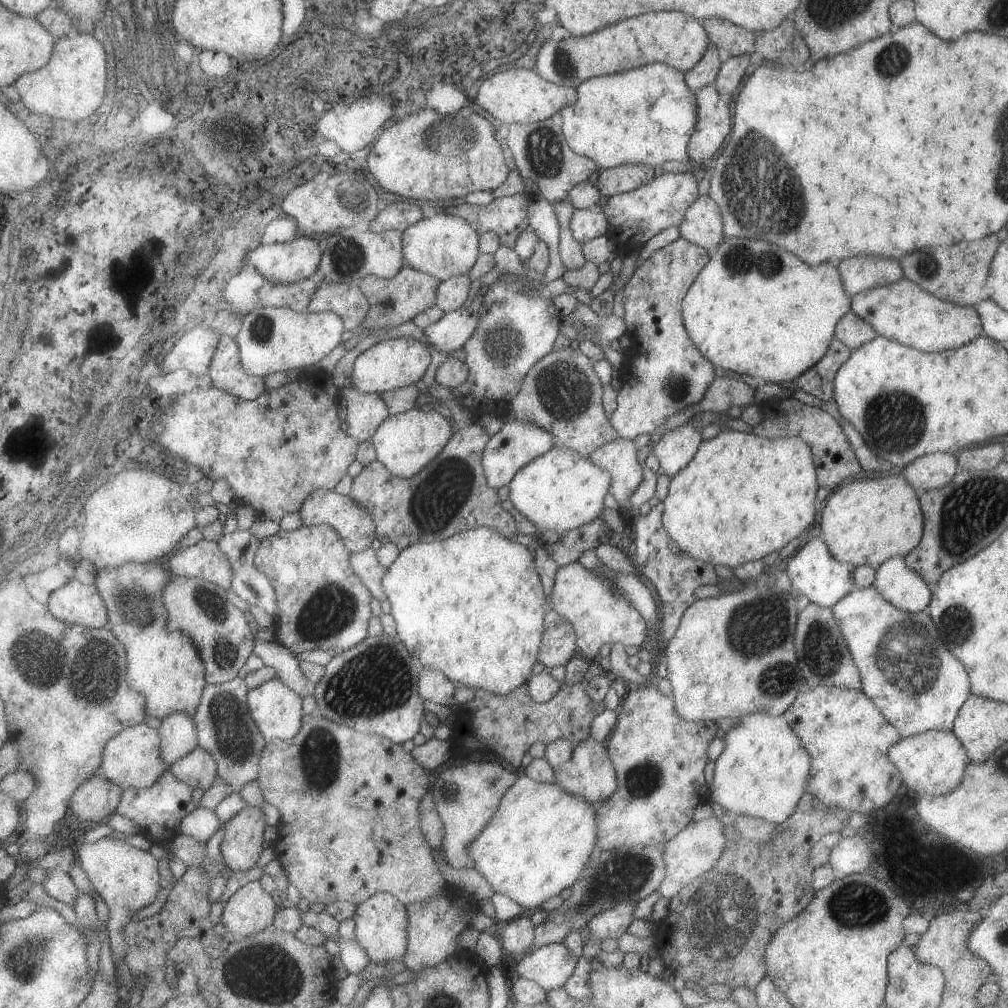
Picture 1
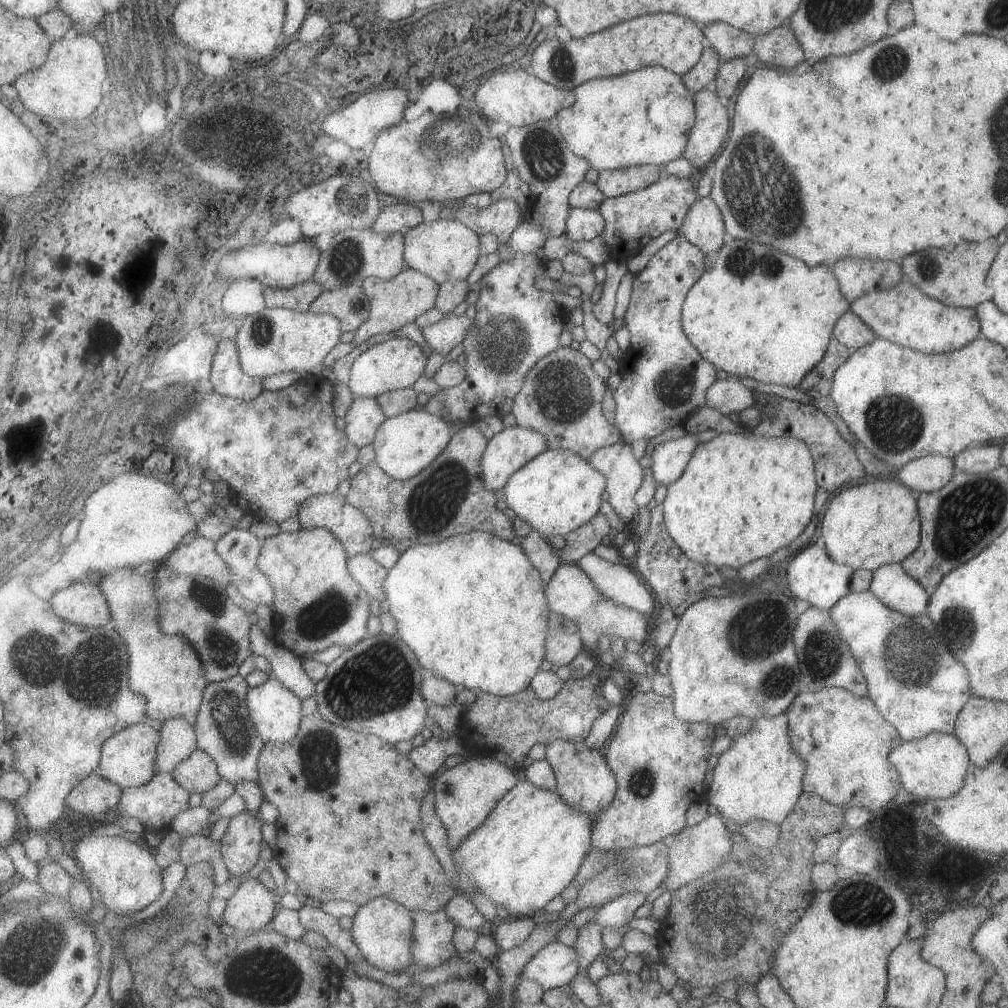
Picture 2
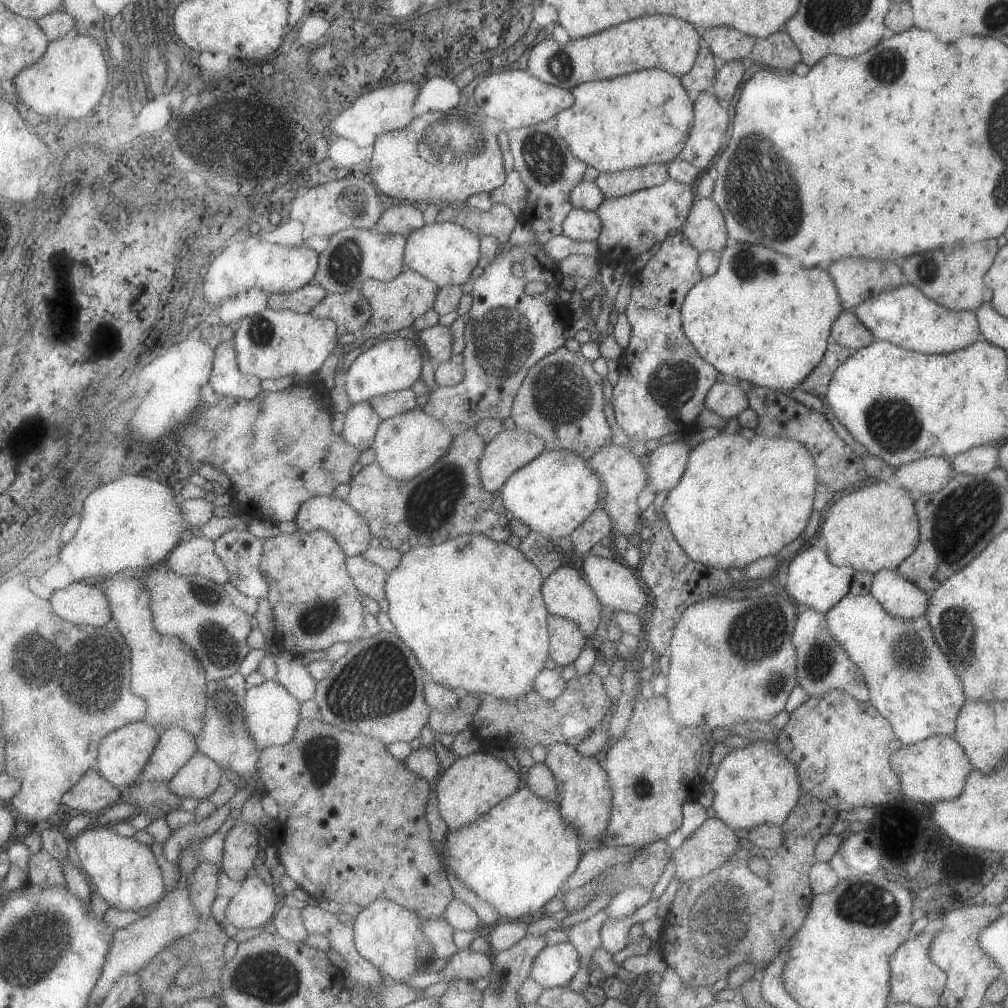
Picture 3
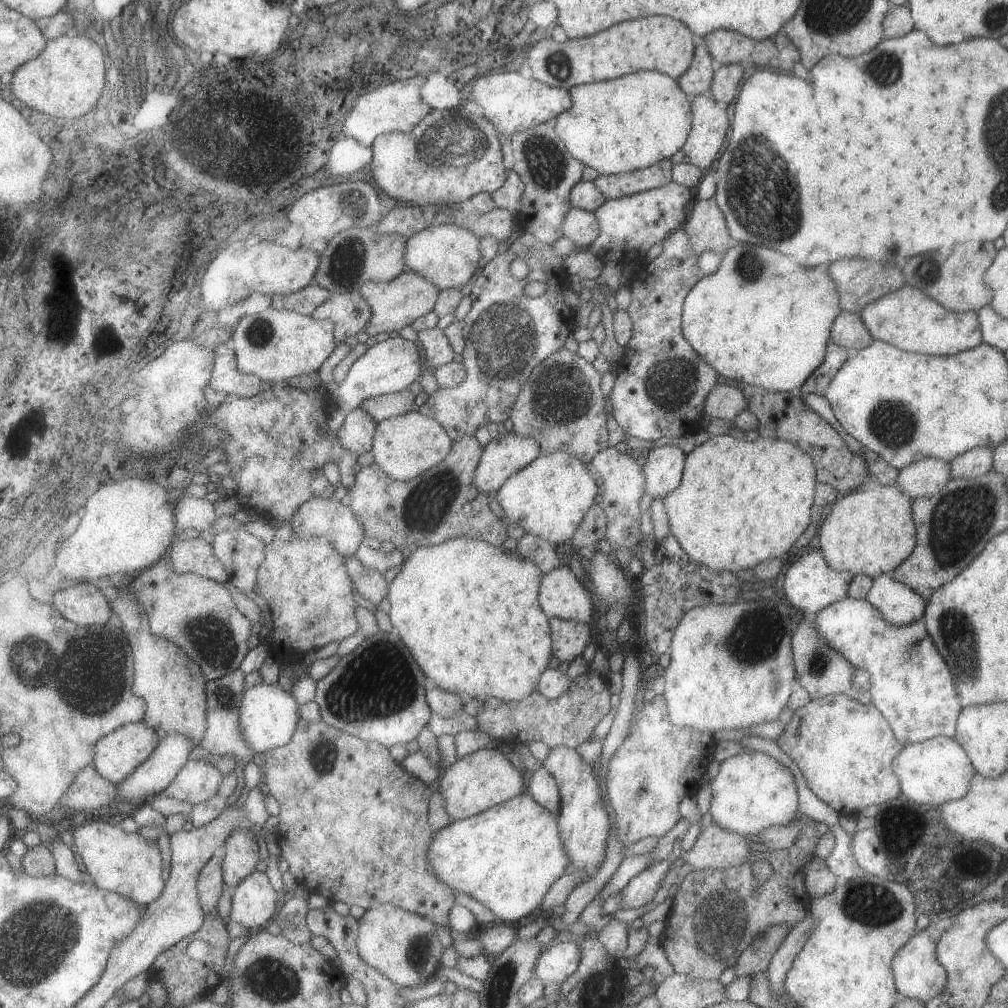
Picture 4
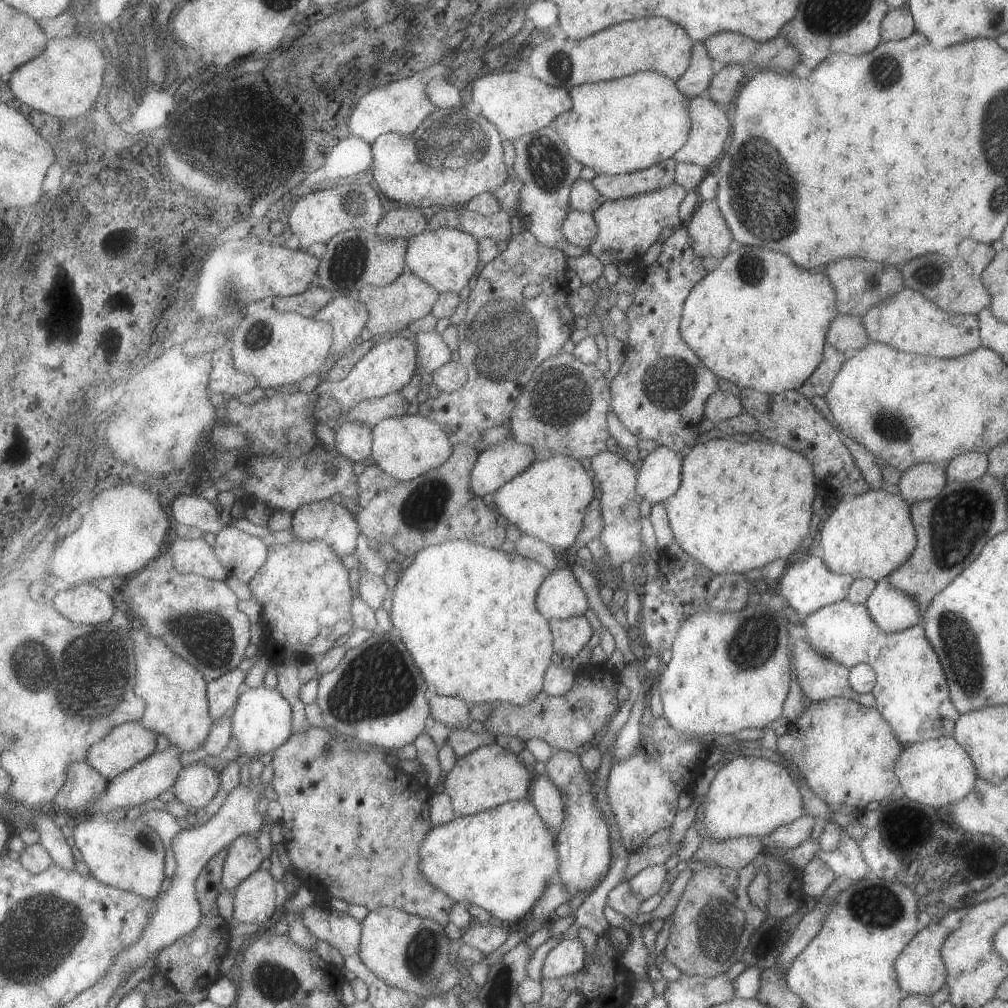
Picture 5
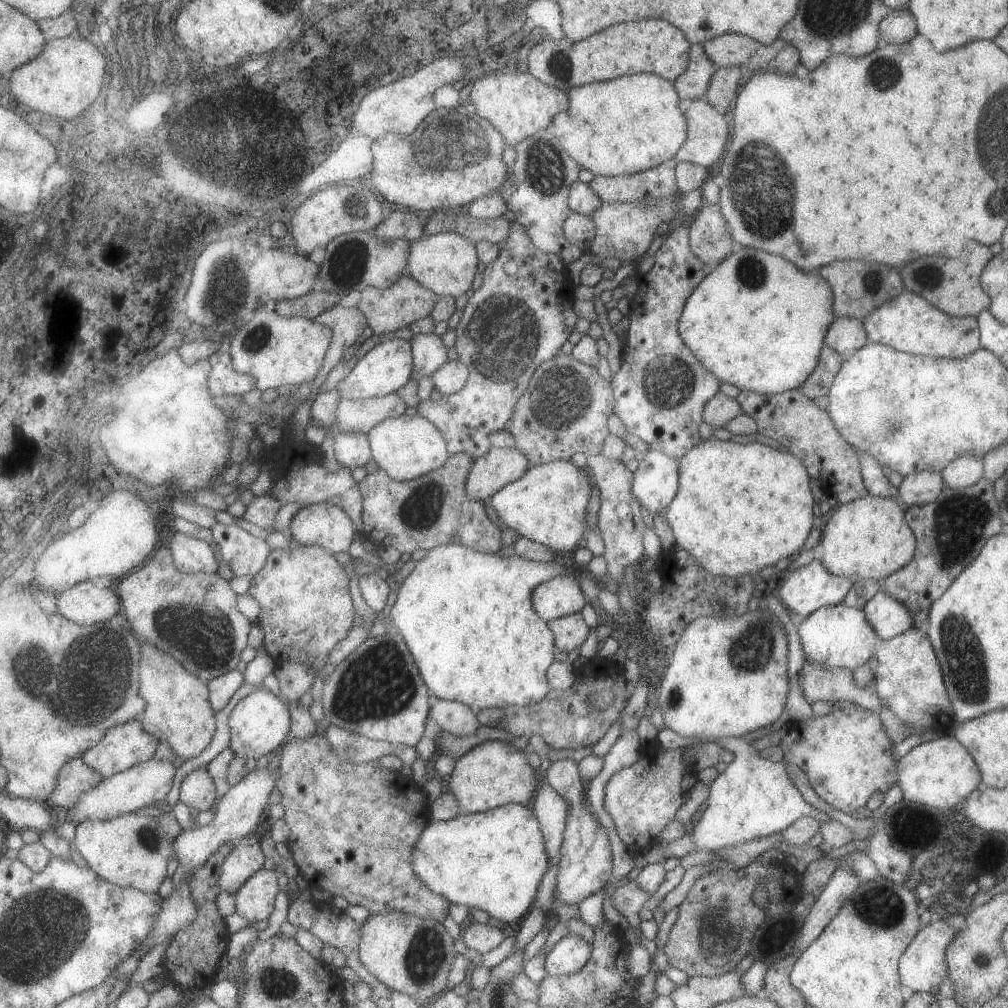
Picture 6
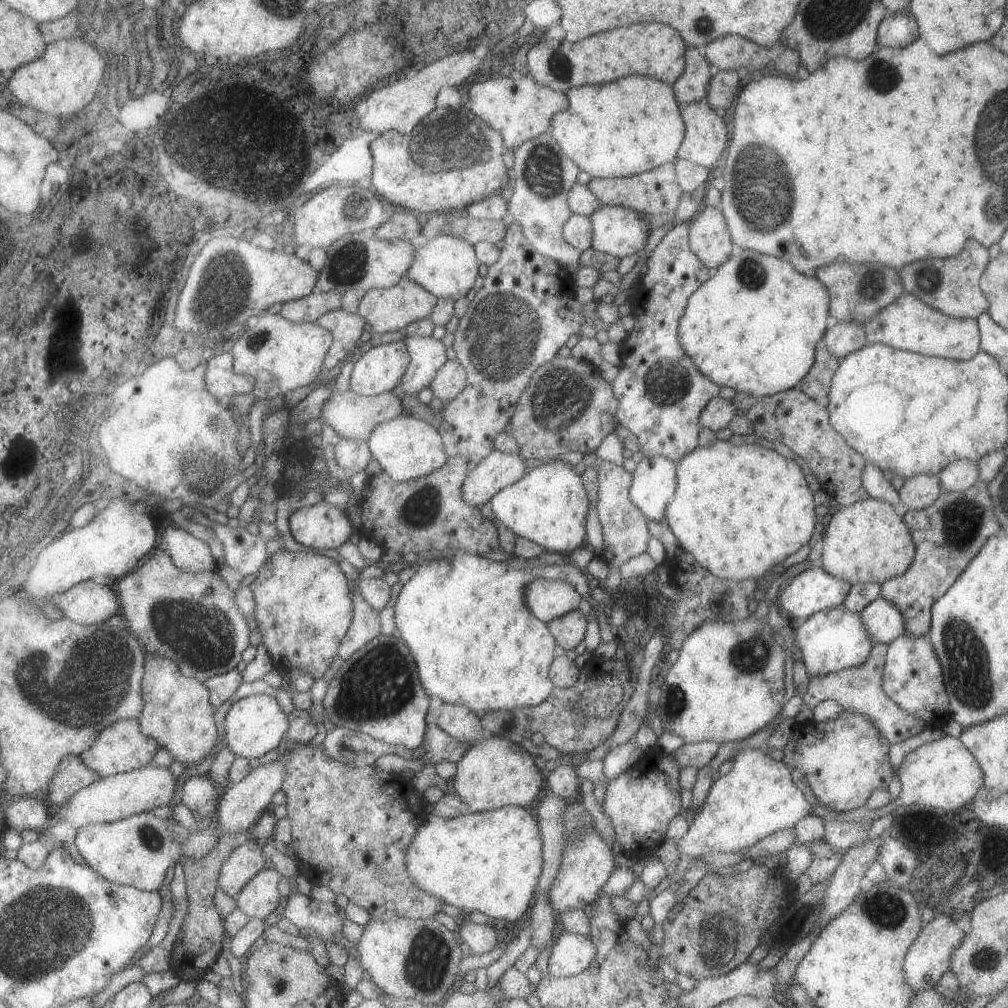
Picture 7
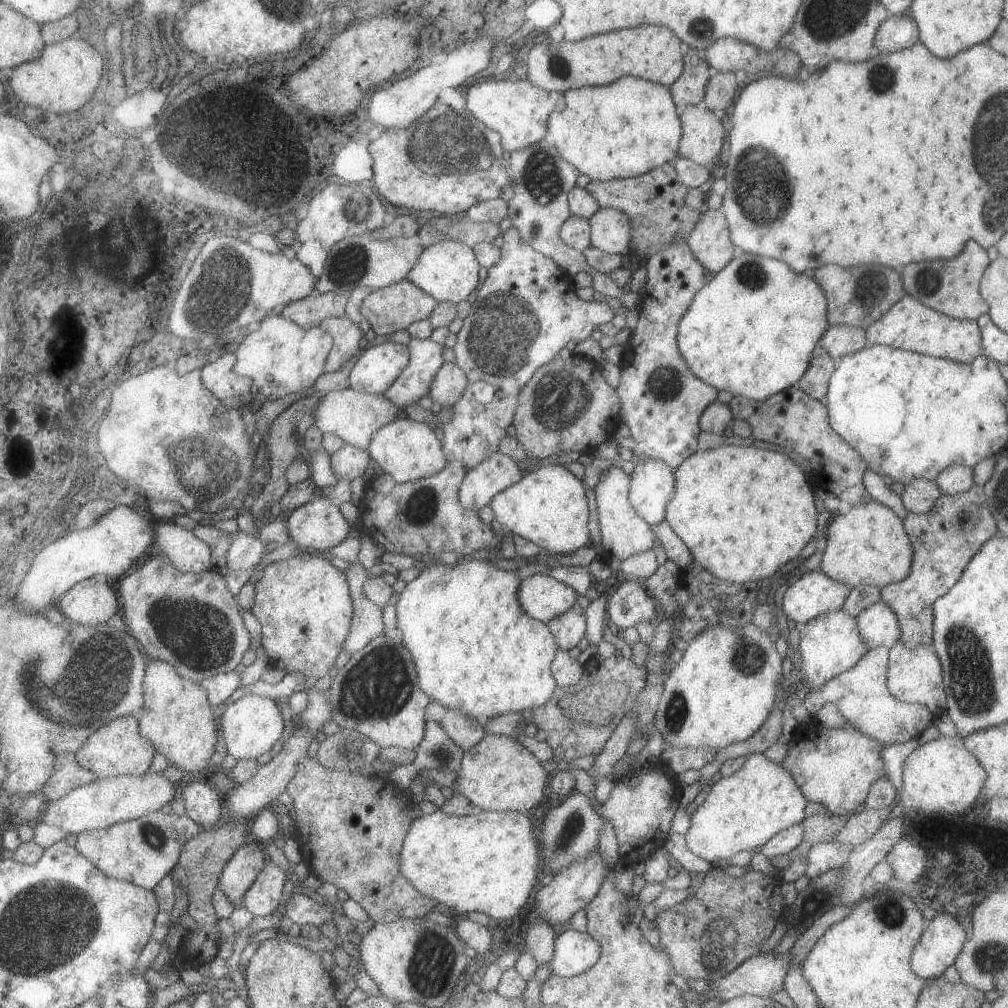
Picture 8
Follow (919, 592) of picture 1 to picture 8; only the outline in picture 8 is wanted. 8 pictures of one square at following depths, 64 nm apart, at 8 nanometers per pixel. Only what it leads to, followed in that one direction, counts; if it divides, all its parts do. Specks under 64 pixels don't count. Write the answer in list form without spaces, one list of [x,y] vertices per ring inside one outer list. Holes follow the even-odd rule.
[[[881,601],[863,609],[854,619],[858,637],[867,650],[881,645],[890,649],[900,638],[893,611]]]

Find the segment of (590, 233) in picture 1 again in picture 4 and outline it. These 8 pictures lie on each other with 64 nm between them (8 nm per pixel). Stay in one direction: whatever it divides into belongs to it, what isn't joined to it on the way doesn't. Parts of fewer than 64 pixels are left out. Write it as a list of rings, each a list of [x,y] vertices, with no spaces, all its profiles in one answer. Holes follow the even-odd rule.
[[[574,207],[564,222],[564,236],[570,238],[577,248],[587,248],[599,236],[596,215],[585,209]]]

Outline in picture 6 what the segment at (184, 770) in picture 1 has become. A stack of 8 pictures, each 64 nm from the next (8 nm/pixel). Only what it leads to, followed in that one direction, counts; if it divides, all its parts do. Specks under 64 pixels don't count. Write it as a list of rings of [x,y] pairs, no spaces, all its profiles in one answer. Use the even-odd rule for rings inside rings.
[[[195,769],[183,778],[179,800],[193,811],[213,811],[217,796],[217,785],[208,769]]]

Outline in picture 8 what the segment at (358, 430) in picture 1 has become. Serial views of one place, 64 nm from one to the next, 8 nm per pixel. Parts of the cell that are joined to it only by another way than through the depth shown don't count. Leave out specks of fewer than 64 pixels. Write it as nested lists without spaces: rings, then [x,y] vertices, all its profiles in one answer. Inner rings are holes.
[[[346,443],[343,448],[332,454],[332,465],[339,480],[351,481],[355,480],[357,476],[362,477],[367,472],[371,459],[372,455],[369,451]]]

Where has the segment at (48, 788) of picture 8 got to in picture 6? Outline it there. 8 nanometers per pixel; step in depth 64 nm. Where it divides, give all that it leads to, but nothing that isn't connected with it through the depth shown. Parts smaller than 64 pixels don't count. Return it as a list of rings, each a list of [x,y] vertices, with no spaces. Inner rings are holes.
[[[70,758],[57,777],[58,785],[50,796],[50,803],[70,809],[84,792],[102,782],[104,776],[83,758]]]

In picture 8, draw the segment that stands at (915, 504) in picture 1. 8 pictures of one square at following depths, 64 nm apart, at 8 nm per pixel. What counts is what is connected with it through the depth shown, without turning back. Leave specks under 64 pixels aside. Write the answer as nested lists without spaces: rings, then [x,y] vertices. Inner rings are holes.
[[[880,502],[859,503],[847,507],[845,513],[836,513],[824,534],[827,541],[818,570],[834,581],[851,588],[871,585],[881,589],[909,574],[912,546],[902,520]]]

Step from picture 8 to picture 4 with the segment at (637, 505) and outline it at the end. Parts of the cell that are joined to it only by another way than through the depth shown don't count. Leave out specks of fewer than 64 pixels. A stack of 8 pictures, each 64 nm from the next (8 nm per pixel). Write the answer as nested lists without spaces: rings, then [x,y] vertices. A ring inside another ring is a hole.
[[[663,445],[645,452],[642,490],[654,500],[664,499],[679,486],[685,454],[677,445]]]

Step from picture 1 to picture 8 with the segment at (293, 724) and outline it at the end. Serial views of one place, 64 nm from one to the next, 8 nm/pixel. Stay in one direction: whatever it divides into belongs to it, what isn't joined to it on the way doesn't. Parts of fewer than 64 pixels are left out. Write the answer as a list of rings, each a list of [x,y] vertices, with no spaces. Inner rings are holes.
[[[238,695],[225,705],[221,716],[221,731],[229,753],[241,759],[255,759],[268,753],[283,735],[289,723],[283,722],[283,716],[273,699],[263,695]]]

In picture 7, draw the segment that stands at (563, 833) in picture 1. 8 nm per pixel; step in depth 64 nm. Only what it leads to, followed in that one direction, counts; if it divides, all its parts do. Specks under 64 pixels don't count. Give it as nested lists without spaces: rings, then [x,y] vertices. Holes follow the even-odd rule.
[[[518,806],[457,818],[429,813],[409,843],[407,870],[425,892],[466,913],[478,910],[491,918],[522,922],[544,869],[544,838],[535,817],[533,809]]]

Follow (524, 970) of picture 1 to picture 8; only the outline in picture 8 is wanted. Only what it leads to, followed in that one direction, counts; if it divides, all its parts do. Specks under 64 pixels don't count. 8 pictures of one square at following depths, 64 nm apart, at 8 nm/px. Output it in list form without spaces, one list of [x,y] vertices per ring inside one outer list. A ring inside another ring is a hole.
[[[568,927],[557,937],[551,973],[576,977],[588,971],[600,958],[598,942],[587,931]]]

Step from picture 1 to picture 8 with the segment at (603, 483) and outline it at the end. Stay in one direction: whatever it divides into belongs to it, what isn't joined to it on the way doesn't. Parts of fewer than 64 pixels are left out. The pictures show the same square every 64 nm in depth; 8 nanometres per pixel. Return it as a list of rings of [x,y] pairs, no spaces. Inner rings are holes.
[[[555,463],[543,464],[537,470],[525,475],[516,485],[497,494],[489,506],[502,527],[538,544],[545,553],[553,556],[573,554],[579,548],[589,547],[589,498],[585,490],[587,490],[586,480],[577,478],[569,468]]]

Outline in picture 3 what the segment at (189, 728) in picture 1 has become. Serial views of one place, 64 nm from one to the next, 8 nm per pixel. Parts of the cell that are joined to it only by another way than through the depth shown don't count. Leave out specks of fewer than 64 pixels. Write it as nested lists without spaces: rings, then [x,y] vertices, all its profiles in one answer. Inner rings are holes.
[[[181,725],[169,727],[162,734],[139,784],[149,781],[169,783],[197,751],[197,738],[192,732]]]

